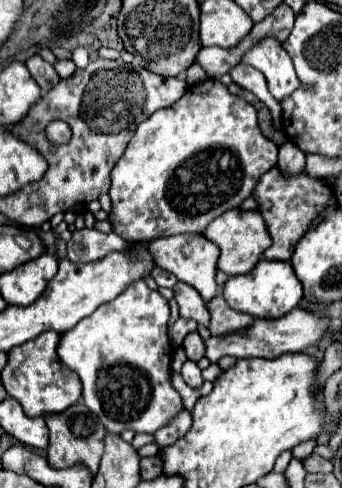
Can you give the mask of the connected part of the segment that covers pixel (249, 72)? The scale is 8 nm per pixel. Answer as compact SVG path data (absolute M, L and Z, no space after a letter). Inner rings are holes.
M245 63L233 67L233 69L229 71L229 75L233 77L233 81L235 81L239 87L243 87L243 89L251 91L253 95L257 95L257 97L271 109L275 129L283 129L283 127L281 127L281 107L275 103L275 99L273 99L271 93L267 91L265 75L263 75L263 73L257 73L257 69L253 69L251 65L245 65Z

